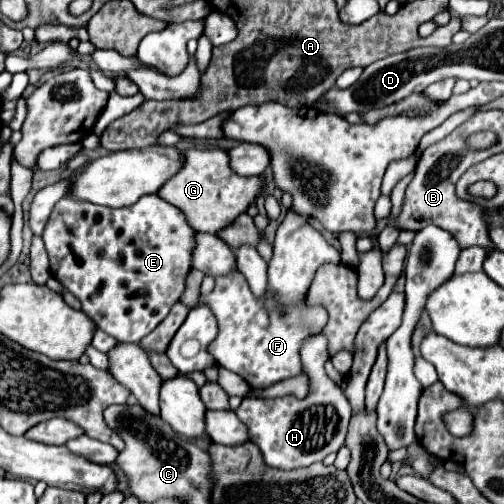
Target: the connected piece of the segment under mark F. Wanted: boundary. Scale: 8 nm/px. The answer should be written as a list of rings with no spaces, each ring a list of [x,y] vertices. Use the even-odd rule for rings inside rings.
[[[288,209],[274,239],[274,257],[268,263],[270,295],[266,299],[256,299],[250,293],[246,279],[240,273],[232,273],[216,279],[214,291],[200,297],[200,303],[208,303],[218,319],[220,331],[210,345],[216,361],[240,375],[252,387],[268,387],[276,381],[300,375],[300,343],[304,341],[304,335],[322,331],[328,317],[322,307],[304,305],[304,295],[314,279],[314,273],[324,263],[340,263],[340,251],[308,223],[306,215]],[[276,303],[286,307],[286,315],[278,313]]]

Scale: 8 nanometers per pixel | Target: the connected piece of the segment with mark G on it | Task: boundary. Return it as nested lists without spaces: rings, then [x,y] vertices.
[[[186,149],[186,163],[164,187],[160,187],[158,195],[168,203],[180,207],[188,215],[188,223],[202,233],[218,233],[224,227],[232,225],[238,215],[246,213],[246,209],[256,201],[256,195],[264,193],[264,179],[262,177],[242,177],[232,171],[230,157],[222,149]]]

